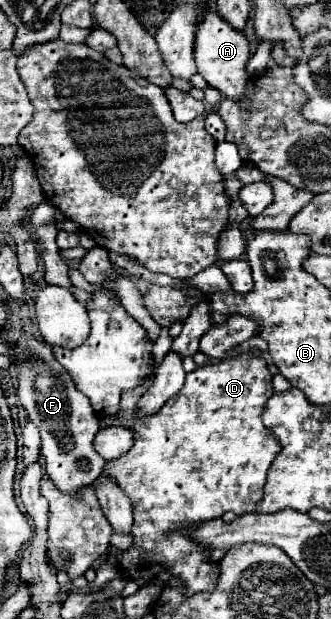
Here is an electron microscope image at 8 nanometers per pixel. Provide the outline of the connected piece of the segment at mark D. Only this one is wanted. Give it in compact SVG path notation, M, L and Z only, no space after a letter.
M243 353L235 359L223 359L217 365L201 365L193 373L187 373L183 389L171 403L163 405L157 415L135 423L133 449L105 463L105 471L117 479L117 483L133 501L133 545L123 551L119 561L119 575L123 579L135 581L139 587L143 587L161 571L169 571L183 581L187 589L185 597L191 597L199 591L213 591L217 587L219 567L215 561L211 561L211 549L191 537L169 537L169 533L197 527L203 521L219 519L227 511L233 511L235 515L257 513L257 503L263 499L267 469L281 451L279 441L271 435L261 419L267 399L273 395L271 381L273 375L267 363L251 353Z

